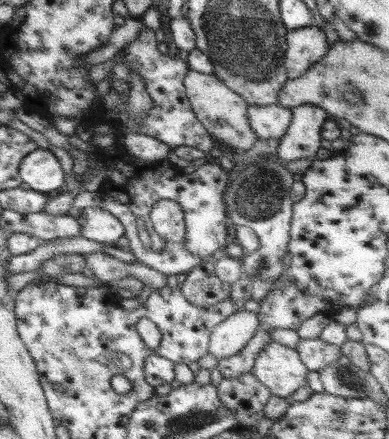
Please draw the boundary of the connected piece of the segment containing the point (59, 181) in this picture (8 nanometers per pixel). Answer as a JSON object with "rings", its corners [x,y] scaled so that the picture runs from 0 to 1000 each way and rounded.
{"rings":[[[95,337],[54,364],[54,412],[95,437],[159,433],[170,419],[165,401],[152,364],[121,339]]]}

